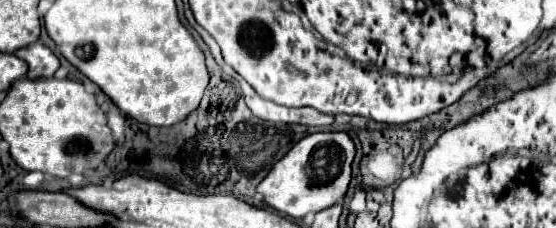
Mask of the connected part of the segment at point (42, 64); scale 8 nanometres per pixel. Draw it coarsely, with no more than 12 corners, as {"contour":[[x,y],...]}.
{"contour":[[42,42],[20,48],[30,80],[50,78],[58,56]]}

